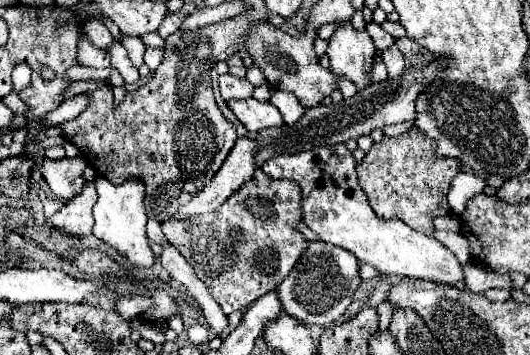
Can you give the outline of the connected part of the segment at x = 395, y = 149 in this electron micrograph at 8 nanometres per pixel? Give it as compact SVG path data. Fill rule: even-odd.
M413 126L401 136L383 136L381 142L375 142L365 154L363 162L357 164L357 174L359 184L365 190L377 216L397 216L411 228L431 234L431 220L451 212L447 192L451 180L461 172L461 166L463 164L457 158L439 158L435 154L435 140Z

